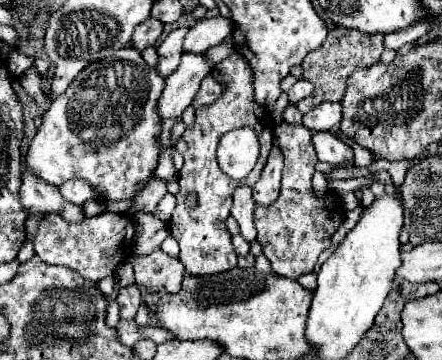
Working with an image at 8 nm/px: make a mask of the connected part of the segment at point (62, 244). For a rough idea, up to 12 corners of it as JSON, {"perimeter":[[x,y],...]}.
{"perimeter":[[47,213],[33,239],[49,265],[99,283],[131,253],[133,221]]}

